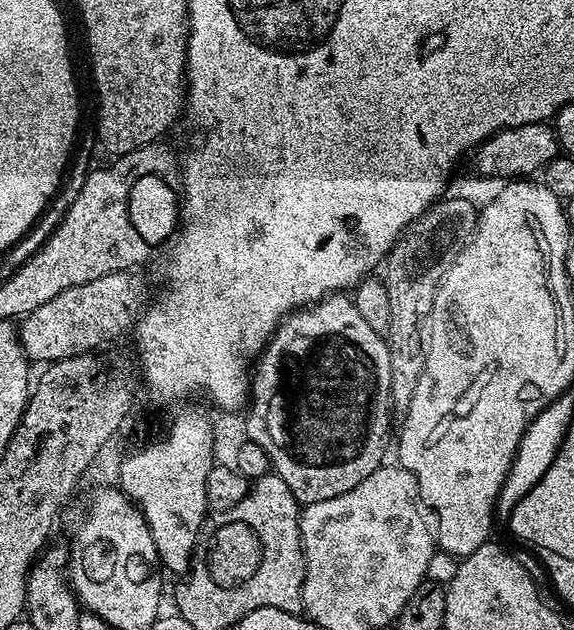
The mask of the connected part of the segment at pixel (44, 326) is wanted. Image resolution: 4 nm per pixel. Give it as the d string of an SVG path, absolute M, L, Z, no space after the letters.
M117 270L88 284L65 289L31 314L24 315L17 328L26 357L50 364L74 355L90 353L130 331L145 309L147 286L139 272Z

